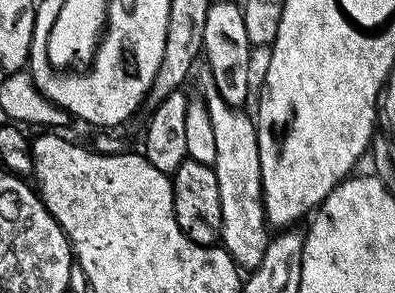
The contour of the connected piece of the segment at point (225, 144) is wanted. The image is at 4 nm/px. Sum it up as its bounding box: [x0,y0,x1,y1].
[199,68,269,272]

